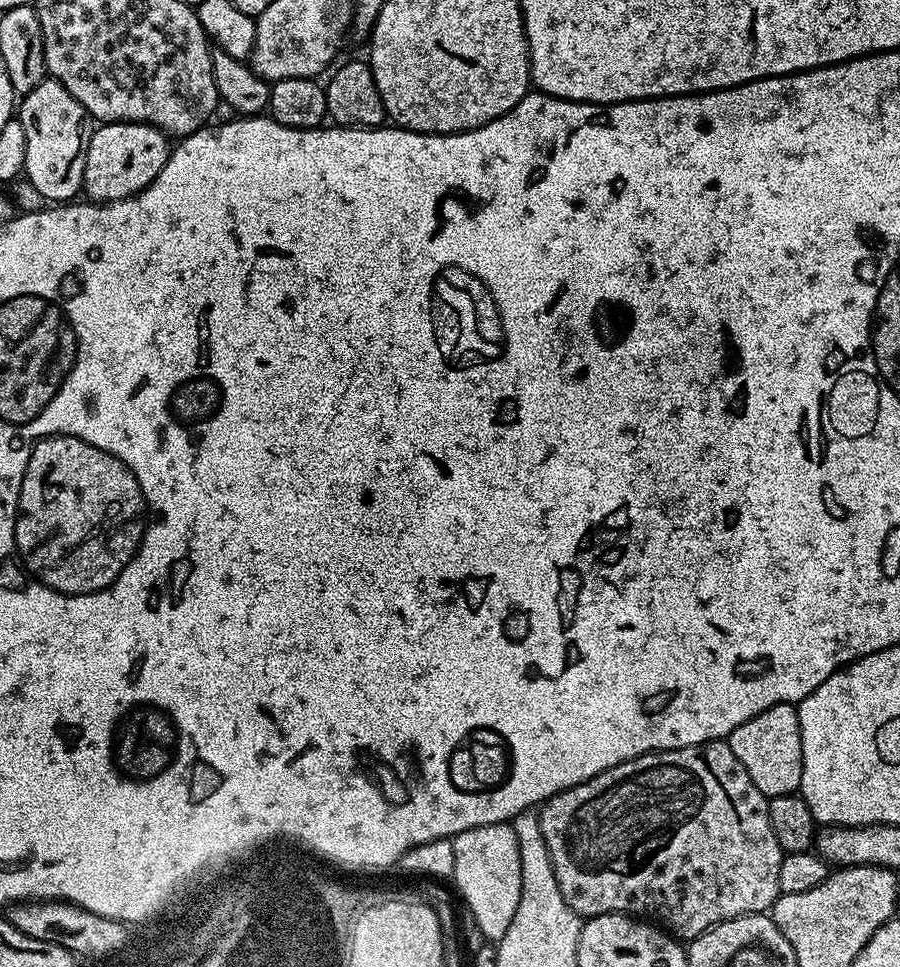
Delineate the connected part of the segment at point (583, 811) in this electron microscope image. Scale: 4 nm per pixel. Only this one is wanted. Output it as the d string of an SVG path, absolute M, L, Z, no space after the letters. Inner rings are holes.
M707 740L685 748L648 752L645 756L607 768L602 774L570 790L562 790L558 795L543 801L538 815L542 838L550 854L554 878L558 878L558 890L562 890L562 898L566 898L566 906L570 906L570 910L574 910L582 918L601 916L611 912L626 912L630 916L643 918L663 928L670 936L684 942L691 942L706 930L730 918L767 913L776 897L781 895L778 886L778 866L786 853L780 849L780 843L774 834L774 826L770 822L768 813L768 801L769 797L763 796L758 786L750 782L750 774L746 774L742 762L734 758L734 750L730 750L728 743L724 740Z

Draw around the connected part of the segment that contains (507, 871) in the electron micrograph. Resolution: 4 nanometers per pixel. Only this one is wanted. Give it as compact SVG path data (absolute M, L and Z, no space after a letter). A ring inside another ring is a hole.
M492 823L463 831L451 841L455 864L452 882L462 894L465 907L473 912L487 941L498 942L509 930L514 913L518 910L518 902L521 901L521 855L518 853L516 831L511 823Z

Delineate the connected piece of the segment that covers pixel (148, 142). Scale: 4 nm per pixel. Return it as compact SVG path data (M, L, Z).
M101 123L93 131L86 150L83 195L98 204L137 196L143 188L152 185L154 178L158 178L162 166L166 166L169 151L169 137L152 124Z

